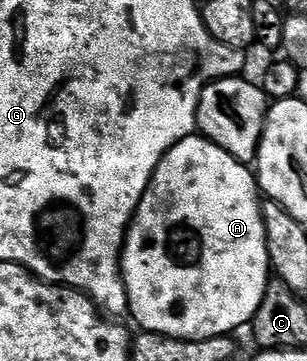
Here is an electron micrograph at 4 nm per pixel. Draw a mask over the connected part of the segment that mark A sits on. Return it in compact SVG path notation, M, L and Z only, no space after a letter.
M190 136L179 140L161 157L161 163L155 168L149 189L141 198L137 210L133 213L133 222L125 234L125 247L121 249L121 278L125 281L125 291L129 297L129 314L141 325L142 331L151 334L162 334L168 338L182 338L188 342L202 342L208 338L224 338L232 335L232 330L240 326L248 327L253 321L259 304L271 281L271 267L267 252L267 236L261 215L262 199L254 171L246 163L235 160L223 148L215 145L210 138Z

